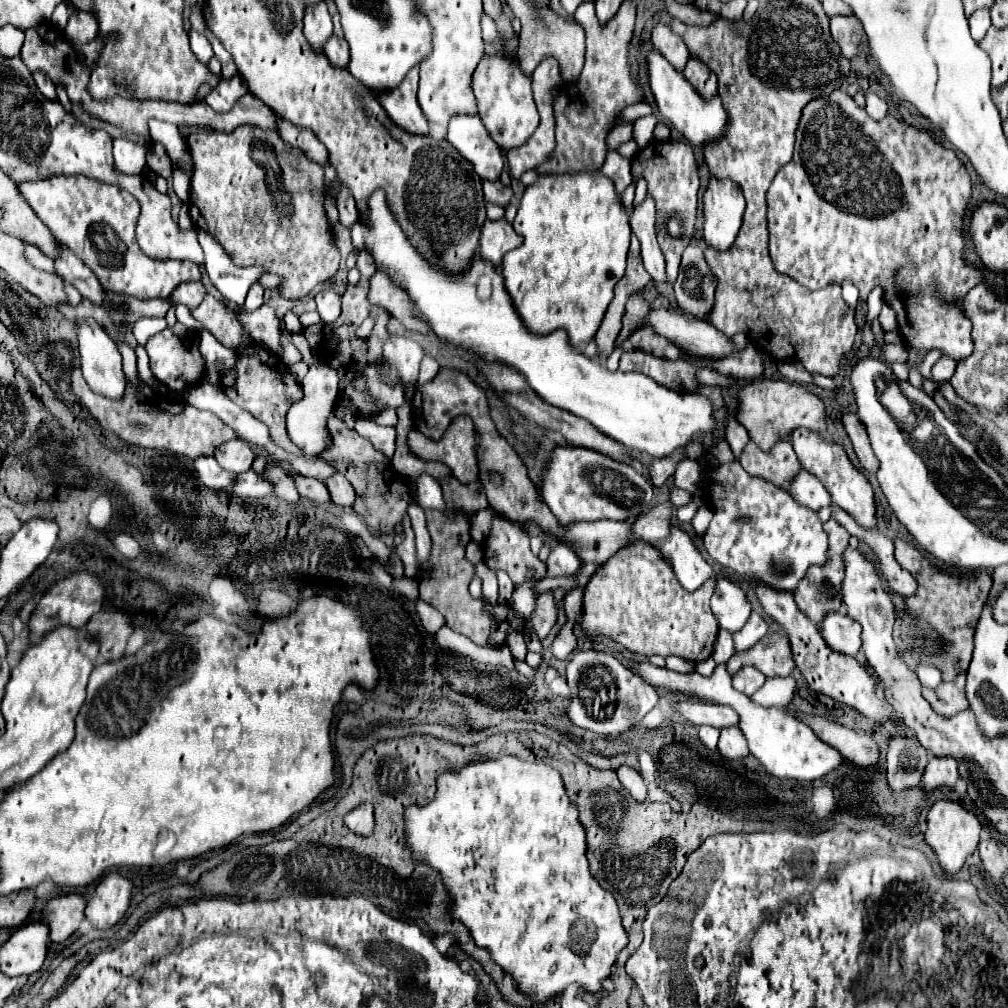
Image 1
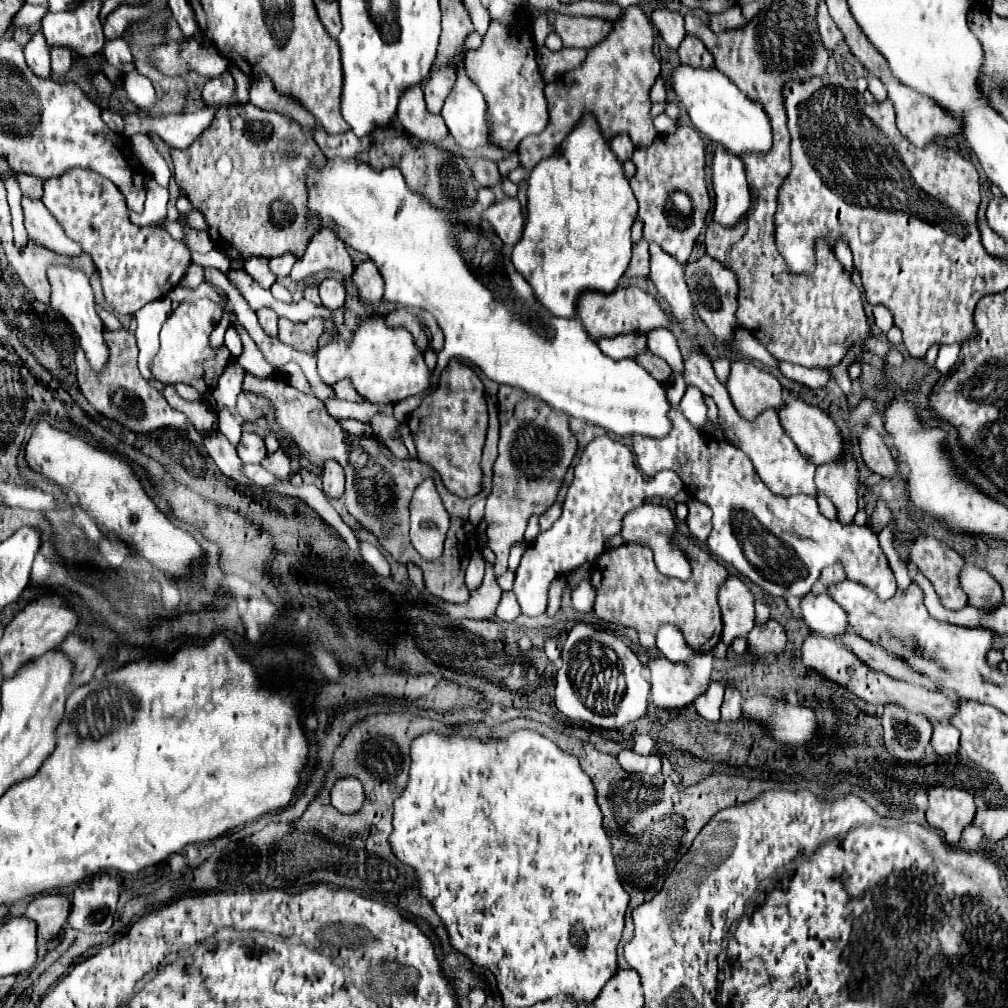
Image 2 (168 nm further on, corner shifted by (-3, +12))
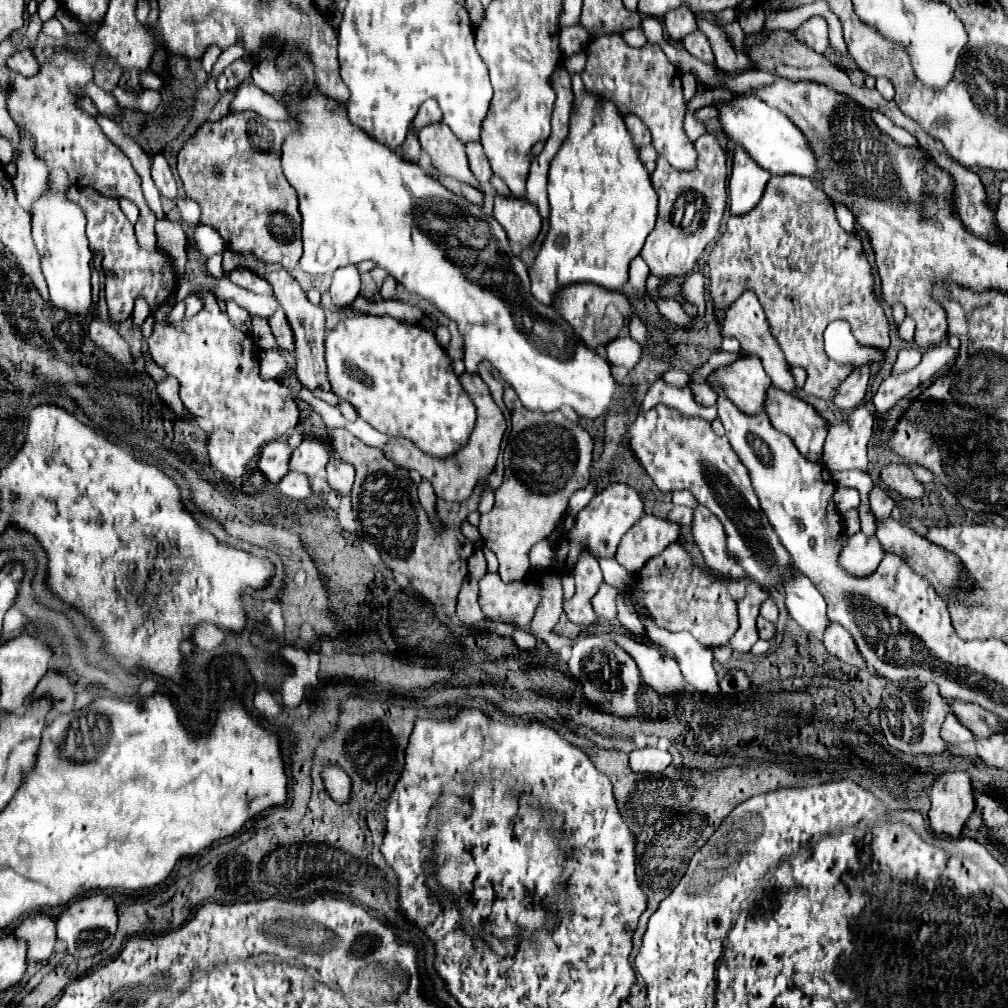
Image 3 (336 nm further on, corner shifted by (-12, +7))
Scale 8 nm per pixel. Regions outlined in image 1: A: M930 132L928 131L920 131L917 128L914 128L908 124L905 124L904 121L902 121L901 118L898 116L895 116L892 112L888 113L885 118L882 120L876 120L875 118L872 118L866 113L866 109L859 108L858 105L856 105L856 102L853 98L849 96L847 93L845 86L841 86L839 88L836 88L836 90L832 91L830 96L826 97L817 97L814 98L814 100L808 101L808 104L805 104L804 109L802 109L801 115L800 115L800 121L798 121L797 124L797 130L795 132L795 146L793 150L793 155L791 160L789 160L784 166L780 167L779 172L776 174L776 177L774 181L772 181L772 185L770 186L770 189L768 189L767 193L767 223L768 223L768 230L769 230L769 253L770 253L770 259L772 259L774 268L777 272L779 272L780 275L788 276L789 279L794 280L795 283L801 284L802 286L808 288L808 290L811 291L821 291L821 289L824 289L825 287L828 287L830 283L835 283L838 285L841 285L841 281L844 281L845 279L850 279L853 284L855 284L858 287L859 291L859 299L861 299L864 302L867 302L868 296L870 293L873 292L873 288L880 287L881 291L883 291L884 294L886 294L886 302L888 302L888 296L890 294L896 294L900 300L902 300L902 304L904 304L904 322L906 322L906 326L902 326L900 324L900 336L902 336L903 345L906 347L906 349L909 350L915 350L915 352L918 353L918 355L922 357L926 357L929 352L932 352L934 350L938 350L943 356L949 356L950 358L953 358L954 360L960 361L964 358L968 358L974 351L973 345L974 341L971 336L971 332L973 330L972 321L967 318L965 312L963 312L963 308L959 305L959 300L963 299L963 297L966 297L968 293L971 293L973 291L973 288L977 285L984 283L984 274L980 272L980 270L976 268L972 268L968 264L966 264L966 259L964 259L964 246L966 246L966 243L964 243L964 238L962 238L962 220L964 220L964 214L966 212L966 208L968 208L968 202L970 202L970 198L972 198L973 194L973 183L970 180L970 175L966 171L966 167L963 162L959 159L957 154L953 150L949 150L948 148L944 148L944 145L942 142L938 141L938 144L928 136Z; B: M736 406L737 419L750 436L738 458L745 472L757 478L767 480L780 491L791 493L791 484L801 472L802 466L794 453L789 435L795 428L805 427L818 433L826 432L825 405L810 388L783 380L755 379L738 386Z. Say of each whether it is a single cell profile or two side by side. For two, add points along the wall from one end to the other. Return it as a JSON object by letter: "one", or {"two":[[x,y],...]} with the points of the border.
{"A":"one","B":{"two":[[787,438],[779,438],[766,450],[761,449],[751,441]]}}

